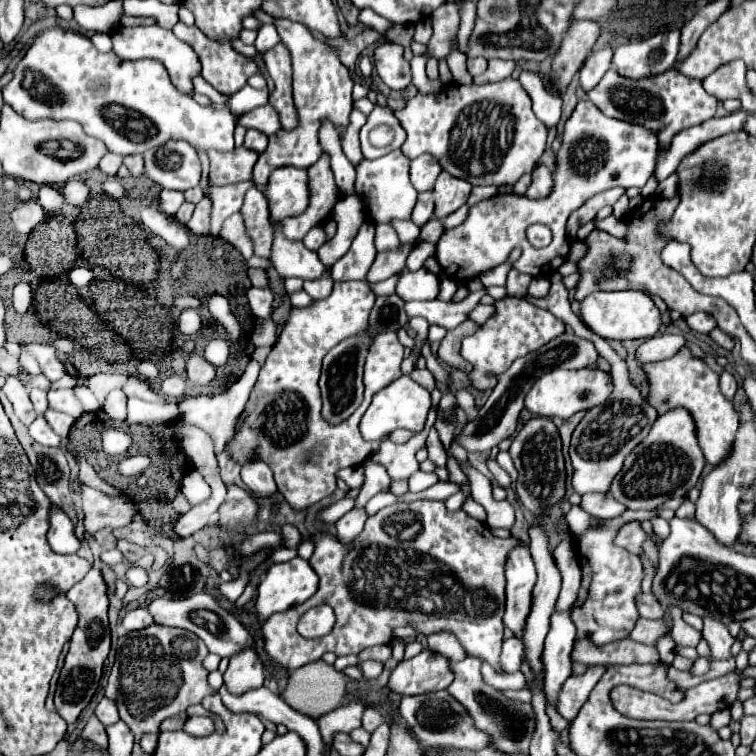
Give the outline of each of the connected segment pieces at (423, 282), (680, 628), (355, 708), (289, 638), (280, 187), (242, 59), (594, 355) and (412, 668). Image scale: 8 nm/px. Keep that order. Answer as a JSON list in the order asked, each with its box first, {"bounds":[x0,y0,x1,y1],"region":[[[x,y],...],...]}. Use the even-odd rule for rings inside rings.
[{"bounds":[397,268,439,302],"region":[[[407,268],[401,270],[399,282],[397,282],[397,296],[401,296],[405,302],[411,300],[435,300],[439,296],[439,278],[425,268],[417,272],[409,272]]]},{"bounds":[670,606,702,647],"region":[[[678,606],[670,609],[673,626],[671,636],[676,645],[696,647],[702,639],[702,633],[694,628],[686,628],[686,623],[682,620],[683,611]]]},{"bounds":[319,702,363,744],"region":[[[349,702],[325,716],[319,718],[319,728],[321,728],[321,736],[327,744],[331,744],[333,734],[337,732],[351,732],[355,728],[361,728],[361,718],[363,718],[363,704],[357,702]]]},{"bounds":[263,500,513,672],"region":[[[415,500],[415,502],[395,502],[387,508],[381,510],[381,516],[373,516],[373,518],[367,518],[365,522],[365,530],[355,538],[355,542],[351,542],[351,546],[343,546],[335,536],[329,536],[329,534],[319,534],[317,538],[313,538],[315,542],[315,552],[309,560],[309,564],[317,576],[319,576],[319,590],[313,598],[309,598],[305,604],[301,606],[295,606],[295,608],[289,608],[285,612],[279,612],[279,614],[273,614],[265,624],[263,624],[263,638],[265,638],[265,650],[267,654],[279,662],[281,666],[285,668],[301,668],[309,662],[315,662],[319,660],[325,652],[333,652],[337,656],[347,656],[347,654],[359,654],[363,648],[369,648],[369,646],[377,646],[377,644],[387,644],[391,642],[391,630],[395,626],[411,626],[415,628],[417,634],[423,634],[423,636],[429,636],[429,632],[453,632],[453,636],[457,636],[457,640],[461,640],[461,646],[465,648],[465,652],[469,656],[475,656],[483,662],[489,662],[497,672],[501,672],[501,664],[499,664],[499,656],[501,656],[501,642],[503,642],[503,610],[505,610],[505,574],[503,574],[503,566],[505,566],[505,560],[507,560],[507,552],[513,548],[513,538],[495,538],[487,526],[483,526],[481,522],[477,522],[475,518],[471,518],[469,514],[465,514],[463,510],[455,510],[455,512],[449,512],[445,508],[443,502],[435,502],[435,500]],[[319,604],[331,604],[333,610],[335,610],[335,616],[337,616],[337,622],[333,626],[333,630],[327,634],[327,636],[321,636],[321,638],[303,638],[299,632],[297,632],[297,622],[301,618],[301,614],[305,614],[309,608],[313,606],[319,606]]]},{"bounds":[265,166,309,220],"region":[[[293,166],[273,170],[265,186],[265,198],[275,220],[283,220],[287,216],[303,212],[309,202],[307,170]]]},{"bounds":[173,22,259,96],"region":[[[177,22],[177,24],[173,26],[173,34],[175,34],[179,40],[187,42],[187,44],[197,52],[197,56],[199,56],[199,60],[201,60],[201,66],[203,66],[201,76],[203,76],[217,92],[221,92],[221,94],[225,94],[225,96],[233,96],[235,92],[239,92],[239,90],[247,84],[247,80],[249,80],[253,74],[259,74],[259,66],[257,66],[251,58],[239,54],[239,52],[233,50],[229,44],[217,44],[217,42],[209,40],[205,34],[199,32],[197,26],[185,26],[183,22]]]},{"bounds":[453,332,599,452],"region":[[[563,332],[559,338],[547,342],[537,352],[529,352],[527,356],[517,358],[513,362],[513,366],[505,374],[499,376],[497,386],[493,388],[491,396],[487,398],[487,404],[483,404],[479,408],[477,418],[473,422],[467,422],[461,430],[461,434],[453,438],[453,442],[463,446],[467,452],[489,452],[493,446],[497,446],[499,442],[503,442],[505,438],[515,434],[517,418],[519,418],[519,412],[523,410],[523,396],[529,392],[529,388],[531,388],[533,380],[537,380],[537,376],[541,376],[553,368],[565,368],[565,370],[589,368],[597,362],[597,358],[599,358],[599,352],[597,352],[595,344],[573,332],[571,334]]]},{"bounds":[387,650,453,696],"region":[[[423,650],[419,656],[397,664],[389,676],[387,688],[399,696],[427,694],[445,690],[451,680],[453,674],[449,670],[449,662],[439,654]]]}]

